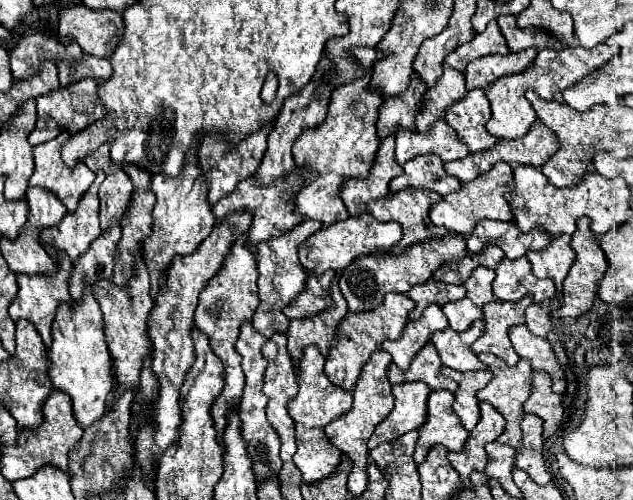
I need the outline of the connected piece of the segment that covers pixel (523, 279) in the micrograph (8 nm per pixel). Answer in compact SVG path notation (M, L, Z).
M525 256L509 260L503 258L495 270L493 290L499 300L521 300L525 294L531 294L535 302L543 302L555 296L555 284L551 280L539 280L531 274L531 266Z

